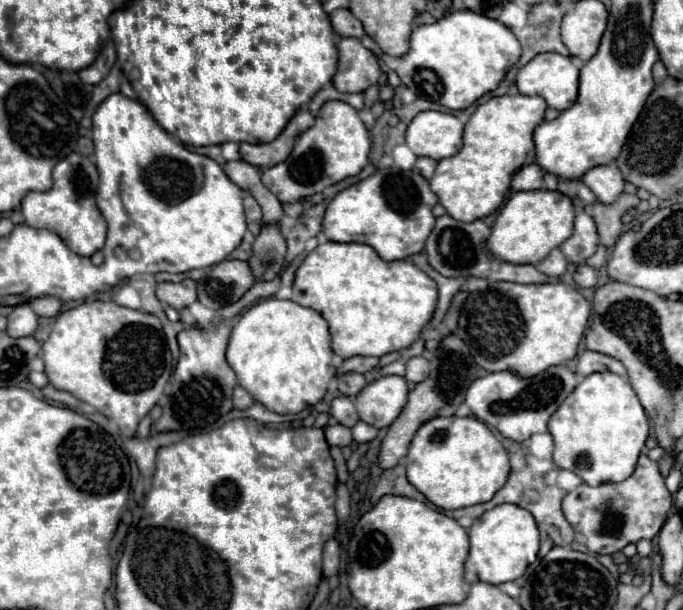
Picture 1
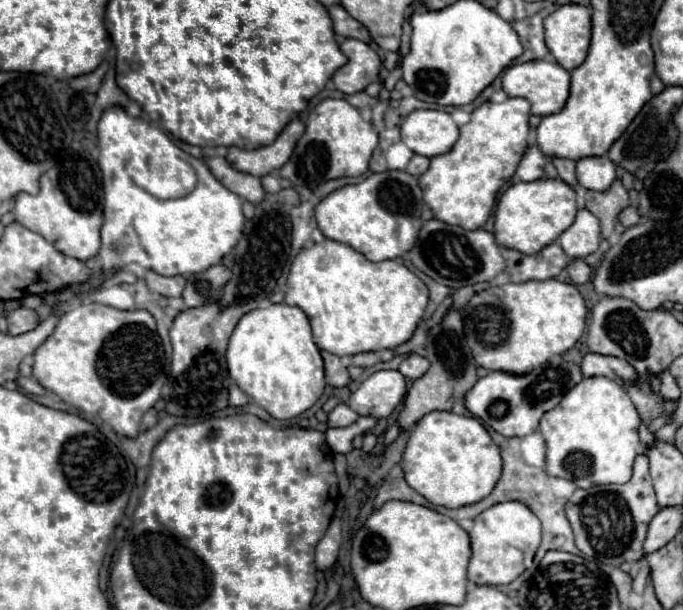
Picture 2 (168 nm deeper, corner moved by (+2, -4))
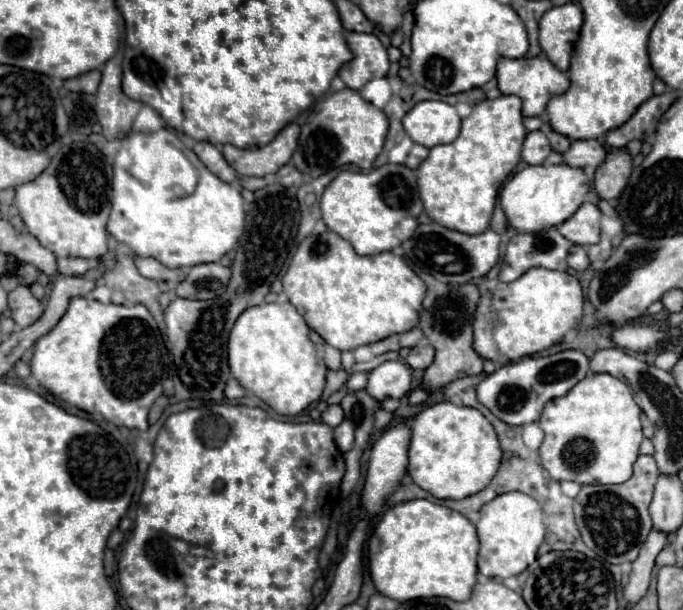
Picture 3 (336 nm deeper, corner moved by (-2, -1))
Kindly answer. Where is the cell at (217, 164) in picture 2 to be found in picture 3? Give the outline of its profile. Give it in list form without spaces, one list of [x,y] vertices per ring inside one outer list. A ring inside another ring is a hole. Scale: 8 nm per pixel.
[[[196,142],[192,150],[202,160],[202,164],[208,170],[212,170],[212,174],[216,174],[220,180],[224,180],[224,182],[236,182],[238,180],[238,174],[228,166],[228,162],[224,160],[222,152],[214,144],[210,144],[210,142]]]

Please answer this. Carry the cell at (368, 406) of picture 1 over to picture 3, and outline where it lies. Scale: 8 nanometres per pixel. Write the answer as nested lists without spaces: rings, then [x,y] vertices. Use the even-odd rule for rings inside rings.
[[[384,362],[370,372],[366,390],[378,402],[386,398],[402,398],[410,392],[410,368],[402,362]]]

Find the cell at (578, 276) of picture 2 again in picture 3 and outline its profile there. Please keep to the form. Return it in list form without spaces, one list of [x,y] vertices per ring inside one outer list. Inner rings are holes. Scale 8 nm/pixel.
[[[574,244],[572,250],[570,250],[570,254],[568,254],[568,258],[566,258],[566,262],[574,270],[586,270],[588,264],[590,264],[588,254],[586,254],[586,248],[580,246],[580,244]]]

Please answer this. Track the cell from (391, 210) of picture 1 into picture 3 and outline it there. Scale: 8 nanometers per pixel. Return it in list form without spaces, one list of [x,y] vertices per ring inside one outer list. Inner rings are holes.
[[[384,164],[370,172],[340,172],[324,190],[320,200],[324,224],[348,240],[362,256],[380,254],[400,246],[418,226],[422,202],[416,186],[416,172],[402,164]]]

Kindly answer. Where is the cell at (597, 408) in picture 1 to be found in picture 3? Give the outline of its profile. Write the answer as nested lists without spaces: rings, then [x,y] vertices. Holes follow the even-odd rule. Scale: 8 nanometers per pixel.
[[[590,372],[566,396],[554,398],[544,408],[544,414],[538,420],[540,428],[544,430],[544,442],[538,448],[540,464],[558,482],[572,480],[582,486],[584,484],[622,484],[632,476],[632,464],[636,462],[640,442],[644,440],[640,416],[642,416],[642,410],[634,402],[632,392],[622,380],[610,374]]]

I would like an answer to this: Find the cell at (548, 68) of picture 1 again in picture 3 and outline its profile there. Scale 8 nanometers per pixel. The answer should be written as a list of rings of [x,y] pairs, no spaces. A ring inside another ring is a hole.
[[[546,56],[520,58],[520,60],[500,58],[496,80],[498,80],[498,90],[502,94],[516,94],[522,98],[524,116],[540,116],[546,110],[546,104],[550,102],[552,94],[560,94],[560,90],[568,90],[568,76],[556,70],[556,66],[552,66],[552,62],[548,62]]]

